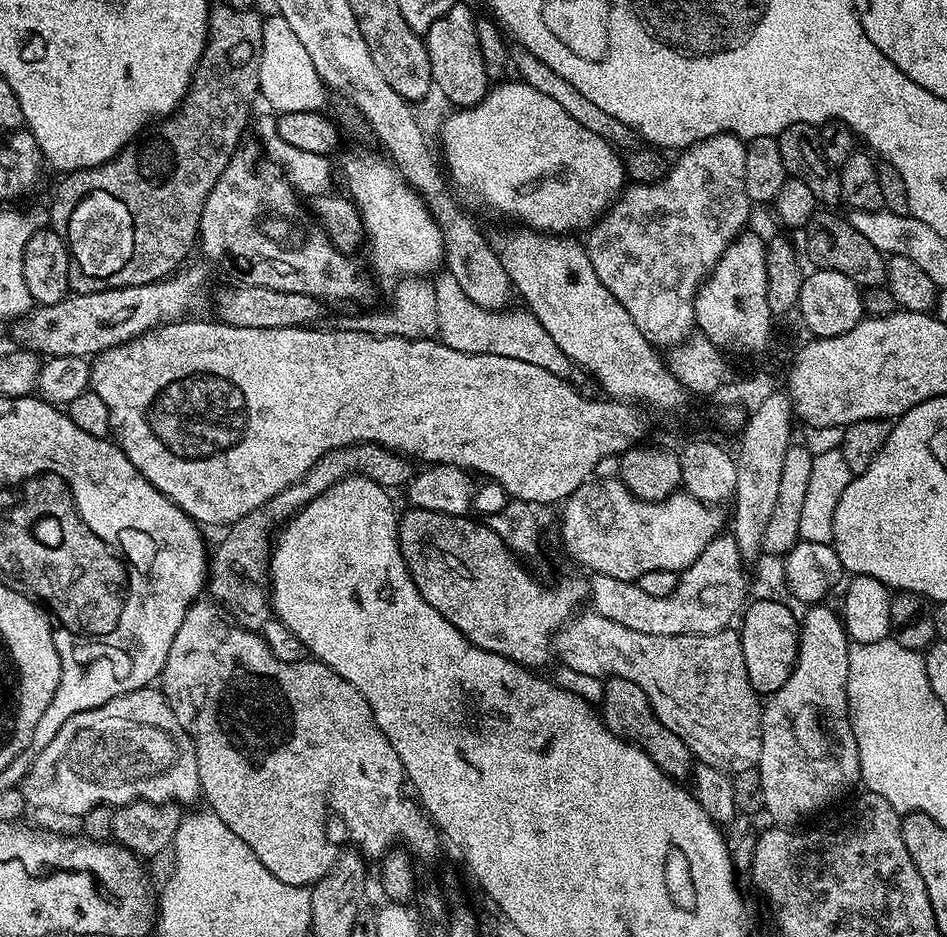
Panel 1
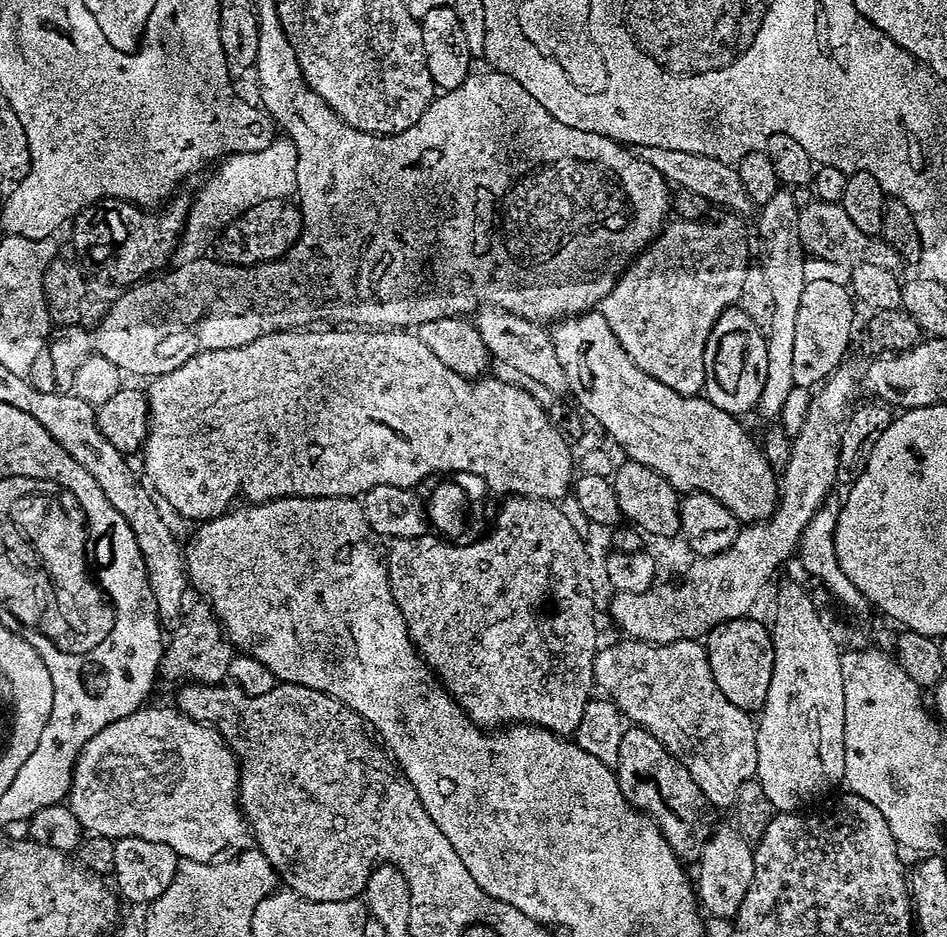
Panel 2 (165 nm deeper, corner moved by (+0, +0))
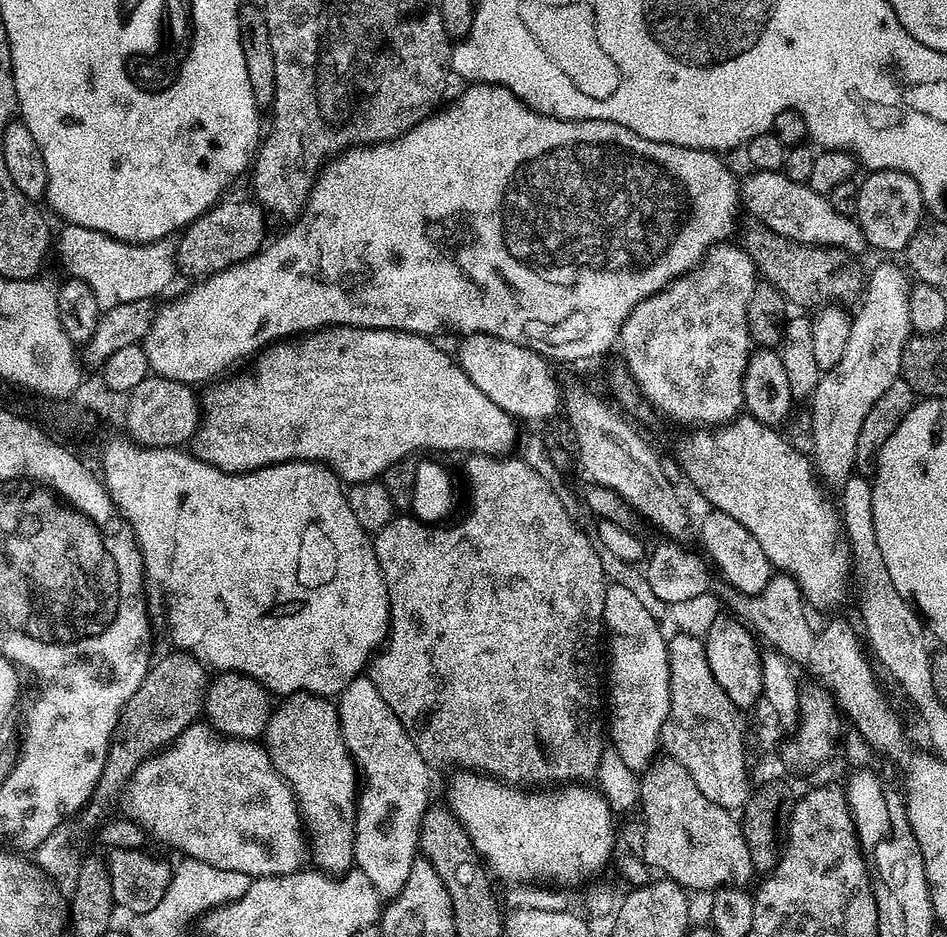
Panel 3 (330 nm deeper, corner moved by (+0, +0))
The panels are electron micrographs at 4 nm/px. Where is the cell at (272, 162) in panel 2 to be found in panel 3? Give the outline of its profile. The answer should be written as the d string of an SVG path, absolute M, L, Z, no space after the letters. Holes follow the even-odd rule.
M64 224L61 229L60 236L58 232L58 248L60 244L60 256L68 267L67 275L77 280L85 280L90 290L94 290L94 298L98 298L101 309L107 310L122 302L152 300L172 279L177 279L176 244L171 239L156 240L153 244L128 244L125 240L116 240L86 226Z

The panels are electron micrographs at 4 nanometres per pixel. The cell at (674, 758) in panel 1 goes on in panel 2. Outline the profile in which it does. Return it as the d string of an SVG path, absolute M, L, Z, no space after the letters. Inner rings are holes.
M625 727L614 771L632 807L646 810L677 853L685 861L695 861L712 834L714 805L702 794L691 767L685 761L683 764L668 748L671 747L648 728Z

